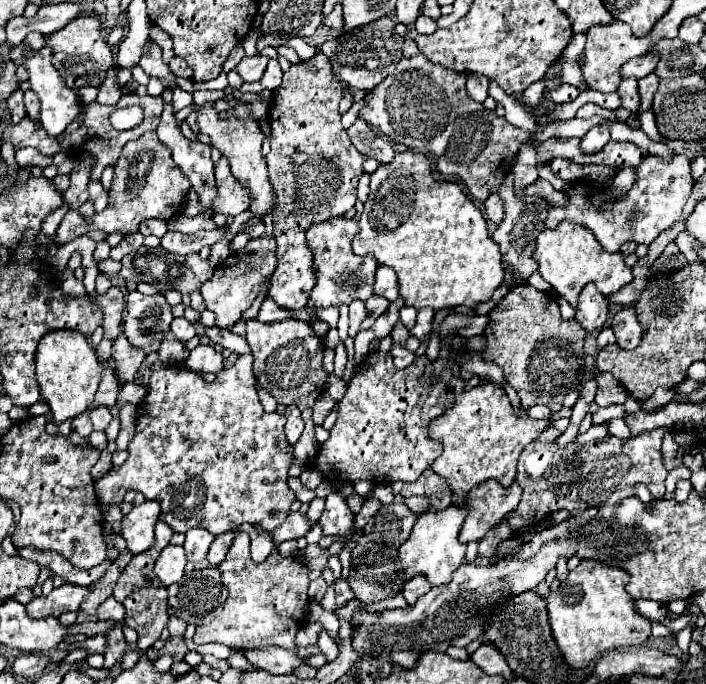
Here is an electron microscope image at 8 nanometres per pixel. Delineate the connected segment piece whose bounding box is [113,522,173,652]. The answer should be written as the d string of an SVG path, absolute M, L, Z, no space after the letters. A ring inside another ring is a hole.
M157 522L157 526L155 526L155 546L149 548L147 552L143 552L143 554L133 556L133 560L121 572L121 576L119 576L119 580L115 584L115 590L113 590L115 600L119 600L125 606L125 612L127 612L125 626L133 628L139 634L139 640L137 640L139 652L145 652L147 648L151 648L153 642L161 636L163 628L169 622L169 614L167 614L167 588L153 574L153 566L155 566L155 560L157 560L159 552L171 542L171 536L173 536L173 530L167 524Z

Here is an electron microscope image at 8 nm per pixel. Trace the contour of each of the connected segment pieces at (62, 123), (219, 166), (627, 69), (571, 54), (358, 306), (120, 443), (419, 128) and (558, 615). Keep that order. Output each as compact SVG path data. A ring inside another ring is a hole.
M43 48L43 50L25 50L25 66L29 68L29 82L31 82L31 90L39 94L41 100L41 126L45 128L45 132L49 136L59 136L65 132L65 128L77 118L79 114L79 98L77 94L65 86L65 78L57 72L57 68L51 64L51 48Z
M223 156L215 164L215 178L219 182L219 196L215 198L215 212L225 216L237 216L251 206L249 190L243 188L229 170L229 160Z
M651 52L651 54L645 54L641 58L635 58L635 60L629 60L625 66L623 66L623 78L627 76L635 76L635 78L643 78L647 74L651 74L655 70L659 62L659 54L657 52Z
M573 34L569 46L563 52L565 60L577 60L577 56L583 52L583 48L585 48L585 34Z
M353 300L349 304L349 318L351 318L351 326L349 326L349 336L355 338L357 332L359 332L359 326L361 322L365 320L367 316L367 310L365 310L365 304L361 300Z
M125 402L119 408L119 420L121 420L121 430L117 436L117 450L125 450L127 444L131 442L135 434L135 424L137 424L137 408L129 402Z
M423 54L403 58L395 72L373 88L371 98L359 110L359 118L389 136L395 144L427 154L437 164L439 174L459 176L473 198L485 202L511 172L513 158L519 146L527 142L527 134L471 100L465 82L465 74L433 64Z
M581 560L581 564L569 572L569 578L561 582L555 594L547 596L549 622L563 652L563 658L573 668L587 668L589 662L611 648L641 646L651 636L651 622L635 610L635 600L625 592L629 572L601 564L599 560Z

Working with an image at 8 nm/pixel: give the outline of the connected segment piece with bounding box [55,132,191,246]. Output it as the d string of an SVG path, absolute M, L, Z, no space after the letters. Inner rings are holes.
M145 132L139 140L131 140L125 144L119 162L115 164L115 178L109 190L109 204L103 212L95 212L91 220L85 220L77 210L69 210L55 234L55 242L67 244L69 240L75 240L79 236L85 236L89 230L105 230L107 234L123 232L131 234L139 230L139 224L149 218L169 220L177 212L181 212L183 200L187 192L191 190L191 184L187 184L187 178L179 168L175 168L175 162L171 158L171 150L161 144L157 138L157 132Z

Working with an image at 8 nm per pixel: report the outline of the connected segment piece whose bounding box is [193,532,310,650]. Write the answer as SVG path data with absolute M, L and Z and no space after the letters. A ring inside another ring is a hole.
M237 532L231 552L219 564L219 572L223 584L229 590L229 598L223 612L213 622L197 626L193 642L219 642L245 650L265 646L295 648L295 634L305 622L303 606L309 602L307 596L310 579L307 566L297 558L281 558L277 548L273 548L265 562L255 564L249 554L249 536L245 532Z

